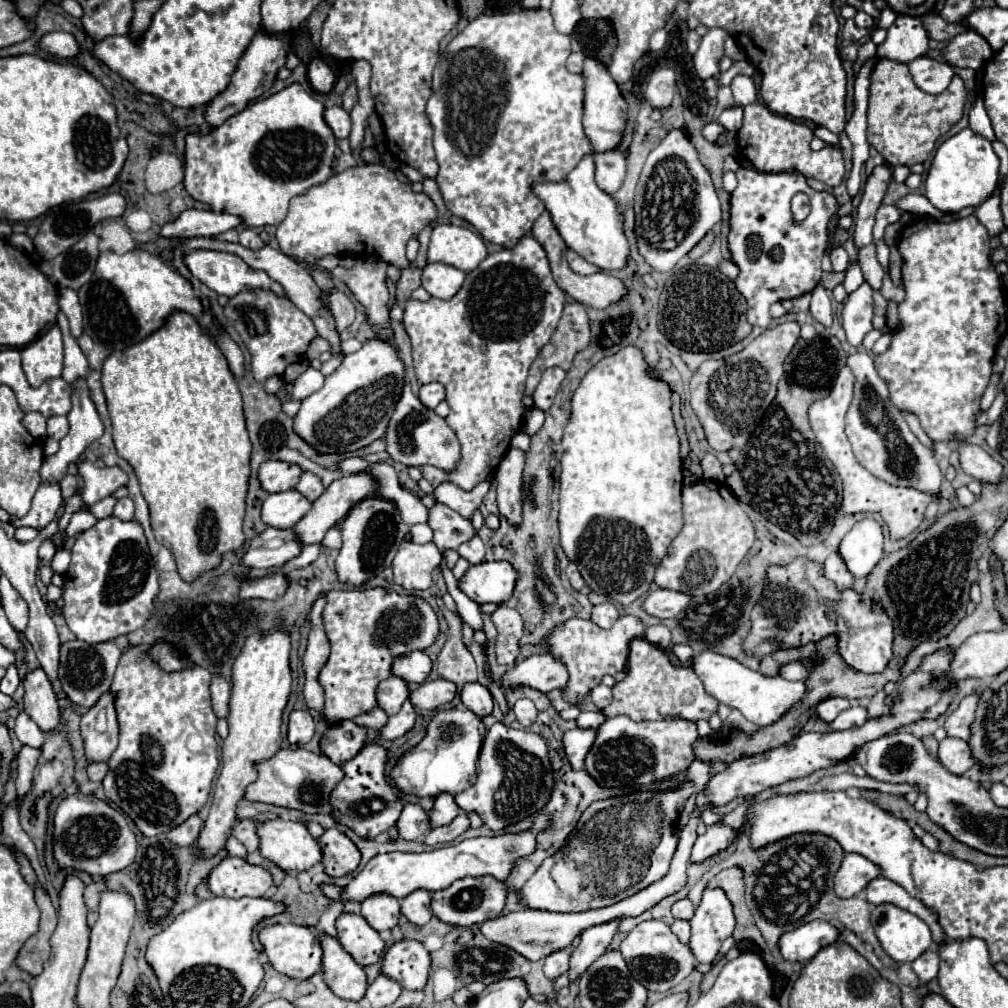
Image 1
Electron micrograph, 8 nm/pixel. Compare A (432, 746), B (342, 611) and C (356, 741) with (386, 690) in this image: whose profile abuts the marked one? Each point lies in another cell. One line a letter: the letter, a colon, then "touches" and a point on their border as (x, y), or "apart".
A: apart
B: touches (377, 688)
C: apart

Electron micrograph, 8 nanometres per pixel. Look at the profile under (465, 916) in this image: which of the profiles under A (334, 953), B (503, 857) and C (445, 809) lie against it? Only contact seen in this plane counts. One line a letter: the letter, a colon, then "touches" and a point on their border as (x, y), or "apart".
A: apart
B: touches (473, 877)
C: apart

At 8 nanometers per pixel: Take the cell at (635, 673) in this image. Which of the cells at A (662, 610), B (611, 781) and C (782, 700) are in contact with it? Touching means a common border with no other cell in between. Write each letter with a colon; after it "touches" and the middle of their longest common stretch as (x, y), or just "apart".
A: apart
B: touches (650, 720)
C: touches (703, 685)

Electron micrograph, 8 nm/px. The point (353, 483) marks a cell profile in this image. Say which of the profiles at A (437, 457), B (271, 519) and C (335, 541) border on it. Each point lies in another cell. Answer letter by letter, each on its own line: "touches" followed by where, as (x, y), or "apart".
A: apart
B: touches (303, 516)
C: touches (325, 533)

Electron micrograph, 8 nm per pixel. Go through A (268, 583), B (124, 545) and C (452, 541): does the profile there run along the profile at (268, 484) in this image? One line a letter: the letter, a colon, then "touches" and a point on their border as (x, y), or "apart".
A: apart
B: apart
C: apart

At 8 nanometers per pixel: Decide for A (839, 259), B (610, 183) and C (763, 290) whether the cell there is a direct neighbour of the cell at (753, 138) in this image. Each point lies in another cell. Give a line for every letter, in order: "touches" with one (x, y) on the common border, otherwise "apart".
A: apart
B: apart
C: touches (777, 172)

